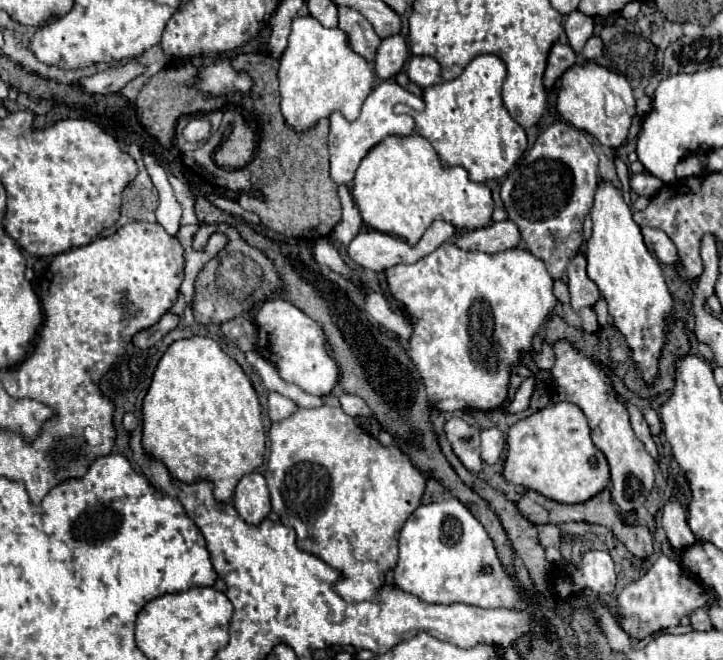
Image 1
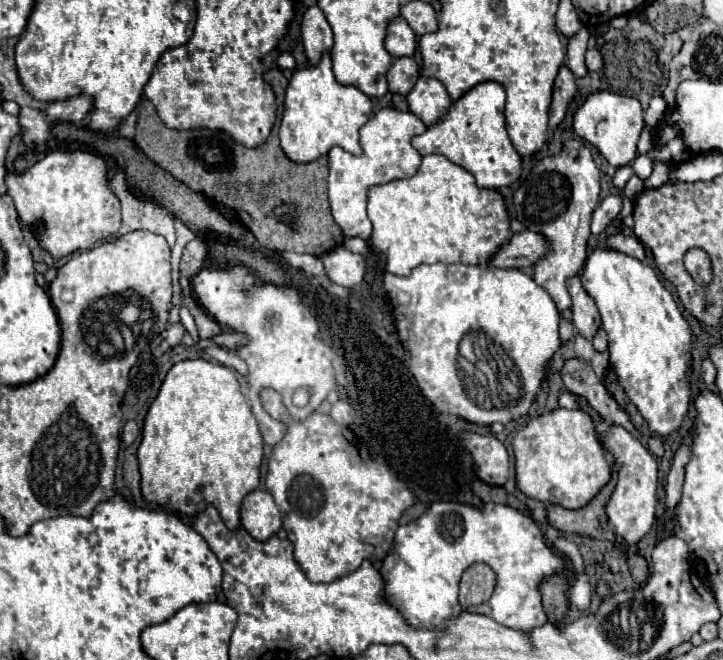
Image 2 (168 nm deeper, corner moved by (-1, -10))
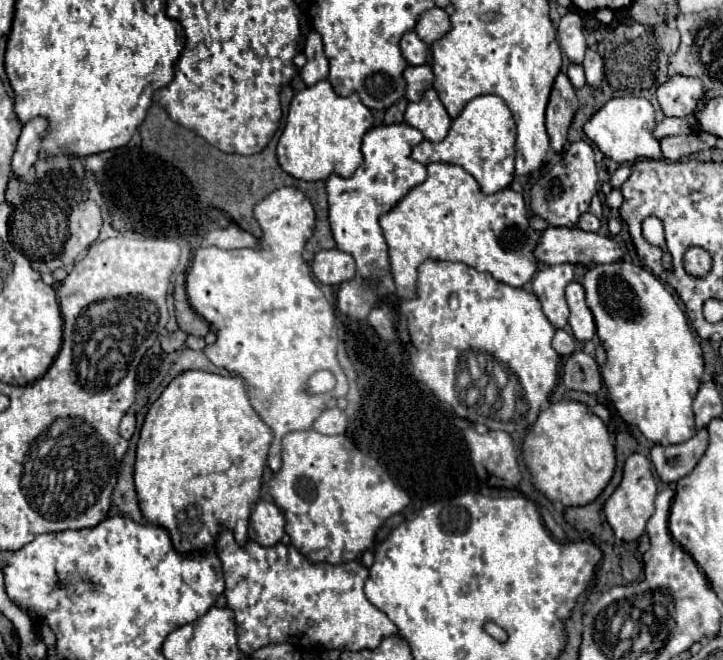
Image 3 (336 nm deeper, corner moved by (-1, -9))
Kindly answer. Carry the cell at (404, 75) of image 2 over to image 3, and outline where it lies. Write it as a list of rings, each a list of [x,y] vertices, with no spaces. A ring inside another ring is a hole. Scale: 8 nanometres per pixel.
[[[420,65],[420,67],[408,67],[404,71],[404,79],[408,83],[406,89],[406,99],[408,101],[420,101],[428,89],[434,85],[434,73],[430,65]]]

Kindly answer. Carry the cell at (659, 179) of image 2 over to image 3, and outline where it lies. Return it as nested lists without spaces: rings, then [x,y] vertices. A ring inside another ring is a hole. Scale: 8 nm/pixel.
[[[616,97],[610,99],[600,111],[592,115],[592,119],[584,125],[586,137],[612,161],[624,165],[634,163],[638,159],[660,159],[660,145],[654,139],[654,107],[644,97]]]

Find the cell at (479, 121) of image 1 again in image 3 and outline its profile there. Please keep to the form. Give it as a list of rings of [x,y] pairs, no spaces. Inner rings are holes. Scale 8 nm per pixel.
[[[482,95],[472,99],[458,115],[458,119],[452,121],[452,127],[444,141],[440,143],[422,141],[412,149],[412,159],[422,165],[430,163],[460,165],[478,181],[482,193],[492,195],[500,189],[506,189],[512,181],[514,141],[516,141],[516,125],[506,103],[496,95]]]

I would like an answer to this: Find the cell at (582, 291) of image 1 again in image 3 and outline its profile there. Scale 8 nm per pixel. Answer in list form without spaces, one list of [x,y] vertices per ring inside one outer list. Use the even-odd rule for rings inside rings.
[[[570,283],[566,287],[566,303],[568,303],[568,309],[570,309],[570,317],[568,317],[568,323],[570,323],[570,329],[574,333],[574,337],[578,341],[590,341],[596,333],[596,325],[594,325],[594,317],[584,301],[584,289],[580,283]]]

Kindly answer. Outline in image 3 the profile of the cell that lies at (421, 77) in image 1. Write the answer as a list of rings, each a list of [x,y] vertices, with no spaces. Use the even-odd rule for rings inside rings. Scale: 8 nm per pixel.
[[[434,89],[424,93],[424,99],[418,103],[408,103],[406,113],[404,113],[404,121],[422,131],[424,139],[438,143],[446,137],[448,129],[450,129],[450,117],[444,109],[444,105],[440,103],[438,95]]]

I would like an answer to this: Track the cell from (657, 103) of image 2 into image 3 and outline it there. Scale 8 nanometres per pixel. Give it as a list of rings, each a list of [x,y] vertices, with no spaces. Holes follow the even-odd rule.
[[[672,75],[656,91],[658,103],[666,117],[684,117],[696,113],[698,105],[706,101],[704,83],[698,77]]]

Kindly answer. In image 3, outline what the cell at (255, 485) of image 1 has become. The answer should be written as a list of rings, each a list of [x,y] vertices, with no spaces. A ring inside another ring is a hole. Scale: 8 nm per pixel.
[[[260,501],[250,517],[248,535],[262,547],[272,547],[284,537],[284,515],[282,511],[268,501]]]

